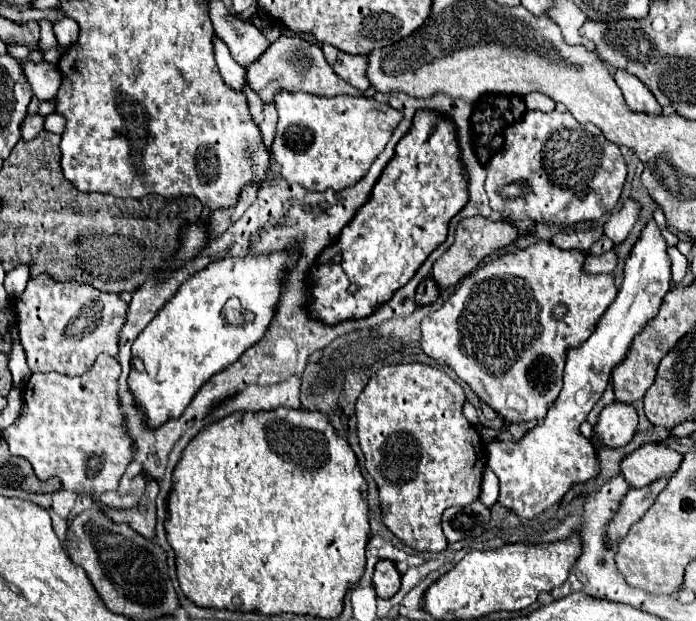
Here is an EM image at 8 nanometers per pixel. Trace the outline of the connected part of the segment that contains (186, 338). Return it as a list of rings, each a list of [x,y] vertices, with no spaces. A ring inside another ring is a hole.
[[[298,252],[224,258],[194,274],[178,288],[174,298],[158,312],[132,346],[128,386],[136,408],[144,414],[148,430],[160,428],[170,418],[180,418],[198,390],[214,374],[234,364],[264,336],[280,298],[280,282],[296,260]],[[232,298],[238,298],[242,308],[254,314],[252,322],[244,322],[238,310],[226,312],[226,304]]]

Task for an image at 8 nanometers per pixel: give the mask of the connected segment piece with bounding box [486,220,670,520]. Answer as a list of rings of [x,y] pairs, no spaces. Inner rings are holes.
[[[648,222],[640,240],[624,266],[624,282],[616,300],[600,318],[594,334],[578,348],[568,350],[564,368],[564,388],[556,402],[550,406],[544,424],[530,430],[522,440],[500,440],[486,446],[488,468],[500,480],[498,506],[514,512],[522,520],[532,520],[558,504],[564,494],[578,482],[588,482],[598,476],[600,460],[594,444],[580,434],[580,424],[588,412],[602,398],[610,384],[610,370],[622,362],[638,334],[658,316],[670,282],[670,258],[666,254],[666,240],[662,238],[656,222]]]

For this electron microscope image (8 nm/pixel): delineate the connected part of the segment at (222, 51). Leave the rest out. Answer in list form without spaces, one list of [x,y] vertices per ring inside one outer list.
[[[214,36],[214,44],[216,44],[216,64],[220,66],[220,74],[224,78],[224,82],[234,88],[236,92],[244,92],[244,68],[238,68],[238,64],[232,60],[228,48],[224,48],[224,44]]]

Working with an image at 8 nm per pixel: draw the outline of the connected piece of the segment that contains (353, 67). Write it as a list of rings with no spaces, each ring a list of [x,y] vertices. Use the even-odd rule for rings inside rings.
[[[324,44],[322,46],[324,56],[332,70],[348,84],[352,84],[356,90],[366,92],[370,88],[370,82],[366,80],[366,58],[364,56],[352,56],[352,54],[342,54],[338,48]]]

